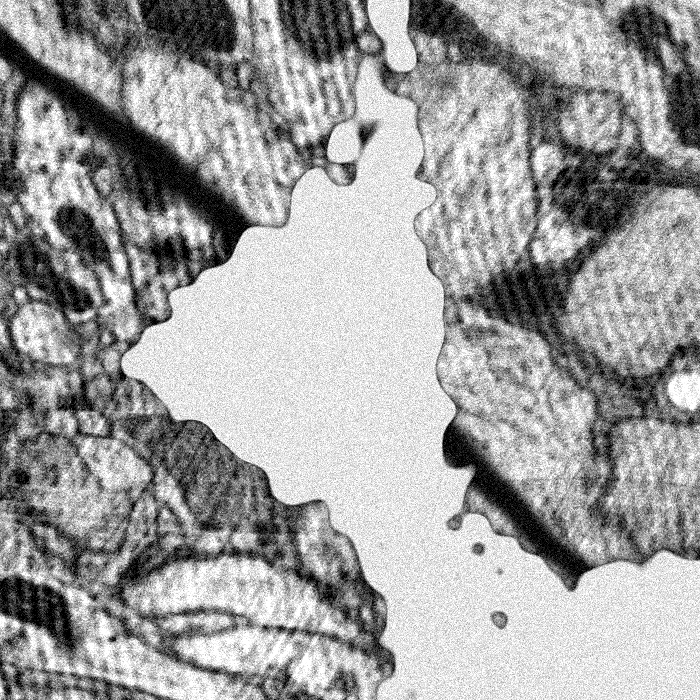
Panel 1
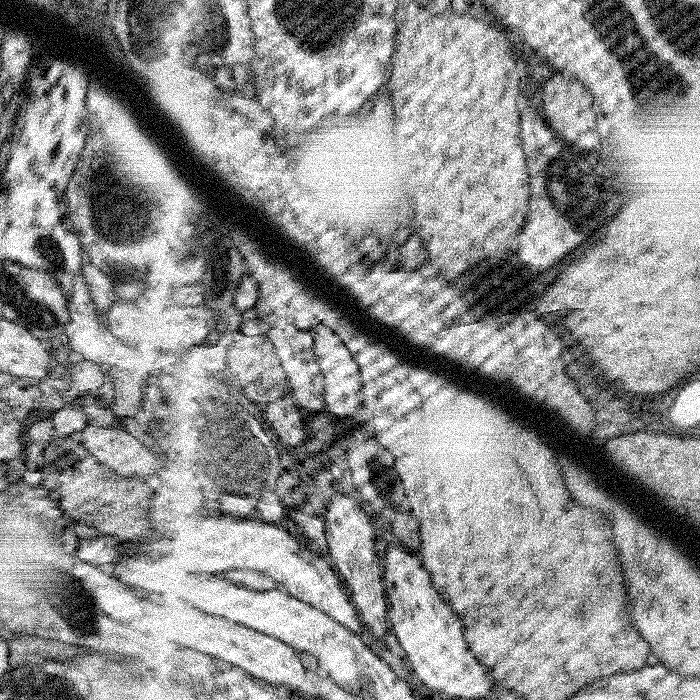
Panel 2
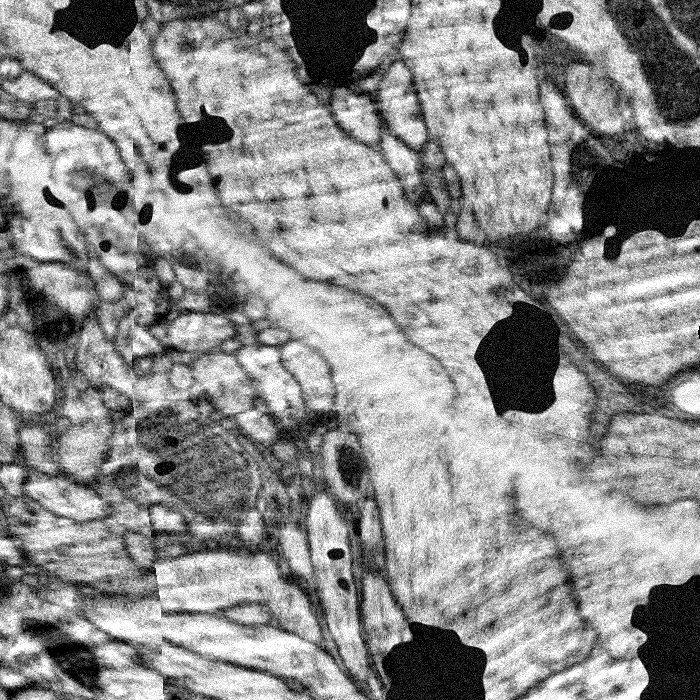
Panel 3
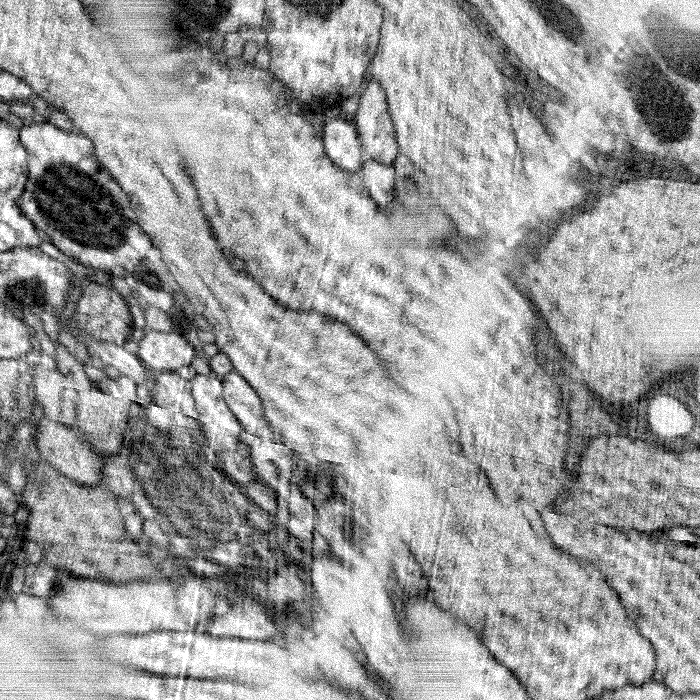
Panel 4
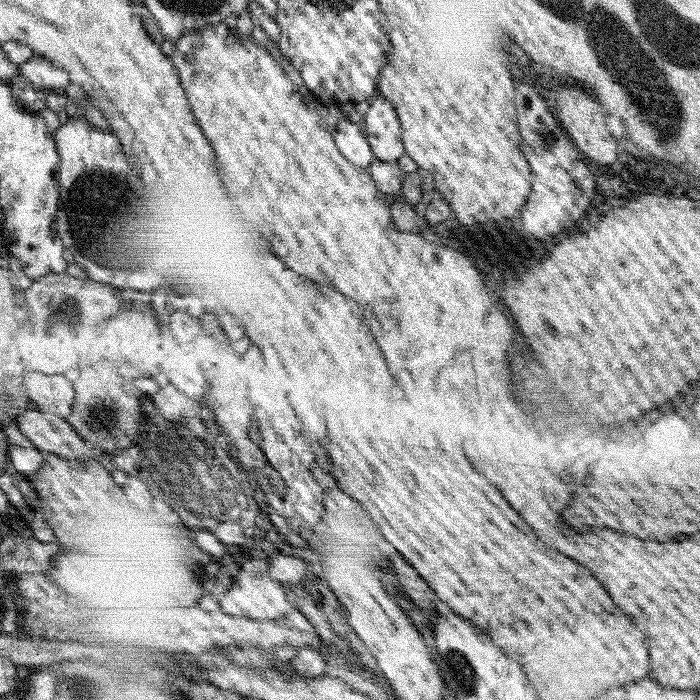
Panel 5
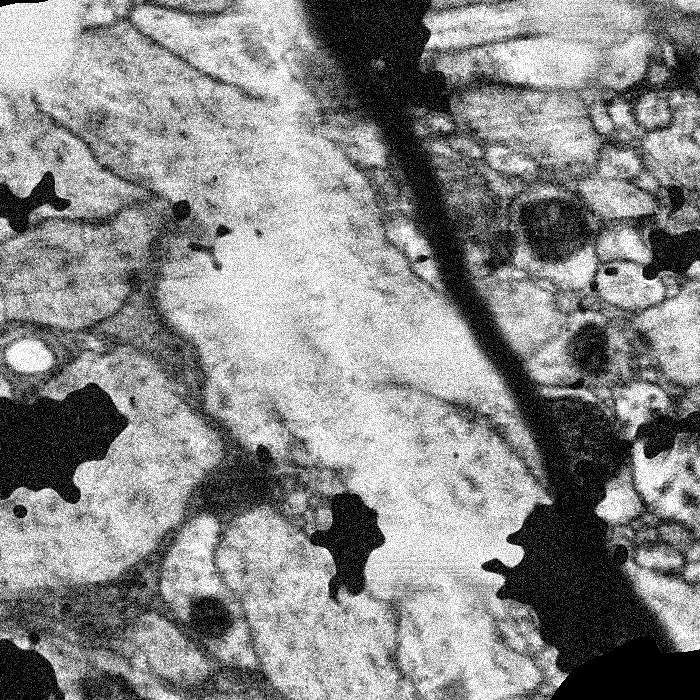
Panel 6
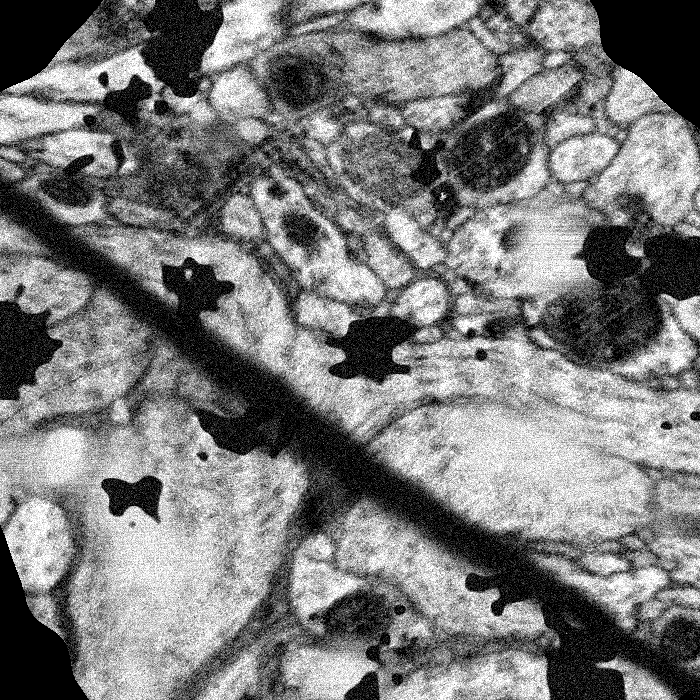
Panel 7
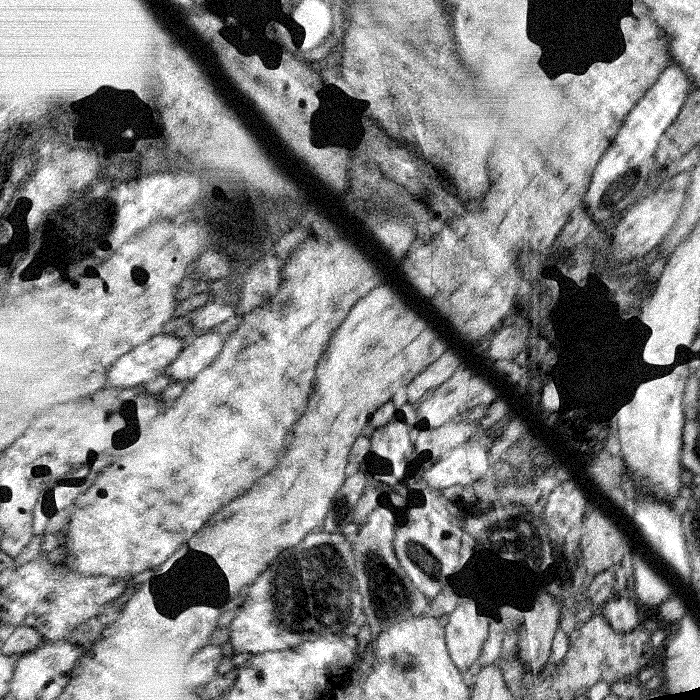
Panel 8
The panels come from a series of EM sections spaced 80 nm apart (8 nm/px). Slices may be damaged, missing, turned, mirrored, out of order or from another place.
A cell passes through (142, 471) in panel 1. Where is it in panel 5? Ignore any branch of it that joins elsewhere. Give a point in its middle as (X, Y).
(48, 431)

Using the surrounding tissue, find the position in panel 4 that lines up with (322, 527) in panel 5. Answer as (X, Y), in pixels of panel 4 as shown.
(318, 544)

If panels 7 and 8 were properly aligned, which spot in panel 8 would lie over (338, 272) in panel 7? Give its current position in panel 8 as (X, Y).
(466, 386)

